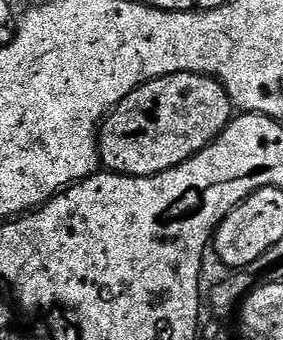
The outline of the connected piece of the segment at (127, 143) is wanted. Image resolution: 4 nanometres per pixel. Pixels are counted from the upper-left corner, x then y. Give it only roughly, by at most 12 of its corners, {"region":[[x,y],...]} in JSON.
{"region":[[178,72],[103,119],[101,163],[145,178],[193,158],[232,121],[224,86]]}

